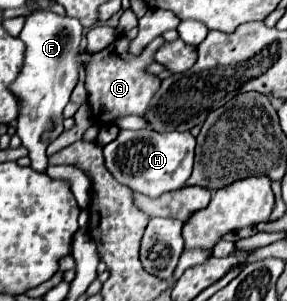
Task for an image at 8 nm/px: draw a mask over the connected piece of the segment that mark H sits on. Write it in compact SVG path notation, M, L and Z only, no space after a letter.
M121 131L115 141L103 147L103 153L109 173L119 183L131 187L141 195L159 197L167 191L177 191L185 185L185 179L189 179L193 169L193 149L195 137L189 131Z

